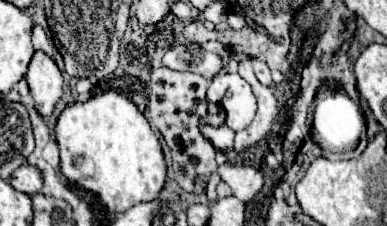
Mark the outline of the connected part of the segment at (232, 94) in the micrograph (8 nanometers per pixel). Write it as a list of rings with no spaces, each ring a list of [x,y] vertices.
[[[219,73],[211,79],[207,99],[225,109],[225,125],[233,131],[245,129],[257,111],[257,101],[251,85],[237,73]]]

